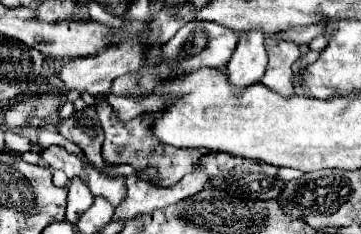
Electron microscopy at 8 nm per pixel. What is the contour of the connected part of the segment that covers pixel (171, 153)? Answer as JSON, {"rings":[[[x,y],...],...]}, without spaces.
{"rings":[[[103,101],[97,105],[97,113],[99,113],[99,119],[101,119],[103,133],[105,133],[105,143],[103,143],[103,157],[105,157],[105,161],[113,163],[113,165],[119,165],[119,163],[131,165],[133,169],[137,169],[137,173],[139,173],[139,177],[143,181],[149,181],[149,177],[143,175],[141,171],[147,169],[147,167],[155,167],[159,171],[155,183],[161,185],[161,187],[171,187],[183,175],[195,171],[197,165],[199,165],[199,159],[209,153],[207,149],[177,149],[173,145],[159,143],[157,139],[153,139],[153,135],[149,131],[149,127],[153,125],[153,117],[151,115],[139,115],[139,117],[123,123],[113,113],[113,109],[107,103],[103,103]]]}

